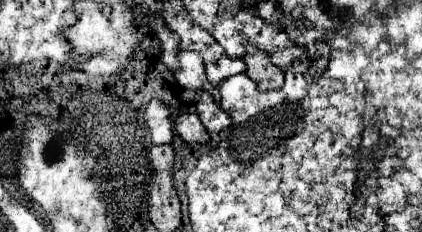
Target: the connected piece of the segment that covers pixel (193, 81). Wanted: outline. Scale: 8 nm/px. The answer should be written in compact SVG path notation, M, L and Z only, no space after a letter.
M180 51L178 59L180 59L182 69L172 71L178 85L192 91L208 91L214 95L216 101L220 101L220 91L206 79L202 57L196 55L196 51Z

